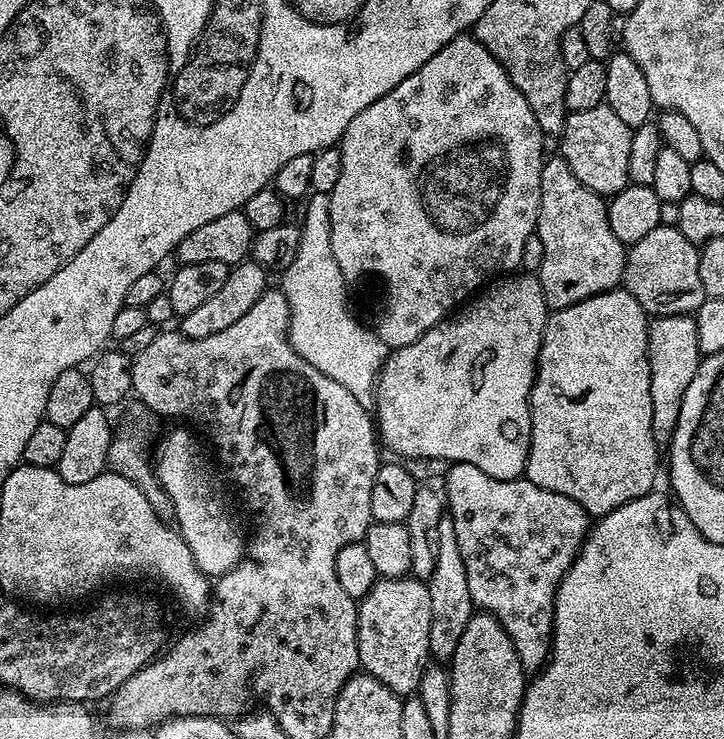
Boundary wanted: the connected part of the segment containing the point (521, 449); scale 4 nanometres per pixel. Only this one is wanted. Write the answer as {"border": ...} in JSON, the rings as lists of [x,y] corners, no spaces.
{"border":[[[504,274],[493,279],[479,294],[473,295],[459,310],[451,313],[450,318],[440,320],[422,338],[406,346],[389,351],[388,358],[380,367],[380,377],[376,379],[374,393],[374,420],[378,425],[378,436],[383,447],[397,452],[403,458],[418,460],[446,460],[457,464],[478,466],[482,474],[490,474],[495,480],[519,480],[525,475],[528,451],[532,445],[532,419],[528,395],[536,381],[536,359],[540,356],[540,339],[548,324],[550,309],[540,293],[540,278],[536,274]]]}

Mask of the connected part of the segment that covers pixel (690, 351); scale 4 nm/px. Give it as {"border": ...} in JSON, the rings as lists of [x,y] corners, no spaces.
{"border":[[[695,315],[658,316],[649,323],[650,406],[652,407],[652,433],[656,435],[657,445],[664,446],[669,443],[678,418],[678,410],[682,406],[682,398],[686,394],[686,386],[690,386],[690,382],[694,382],[694,374],[698,374],[701,359],[702,353],[698,346],[698,326]]]}

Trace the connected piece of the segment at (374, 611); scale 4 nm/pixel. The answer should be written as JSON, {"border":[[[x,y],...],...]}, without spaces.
{"border":[[[411,575],[399,576],[393,580],[377,579],[375,586],[359,600],[356,613],[360,668],[367,675],[378,678],[378,682],[382,682],[397,696],[407,698],[413,695],[419,689],[420,679],[430,656],[430,594],[427,583]]]}

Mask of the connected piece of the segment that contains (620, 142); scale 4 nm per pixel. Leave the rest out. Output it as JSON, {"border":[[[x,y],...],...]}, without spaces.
{"border":[[[599,104],[590,110],[569,112],[559,140],[559,151],[582,186],[605,198],[611,198],[615,192],[628,187],[632,129],[626,126],[626,122],[620,121],[618,114],[614,114],[614,110],[610,110],[607,104]]]}

